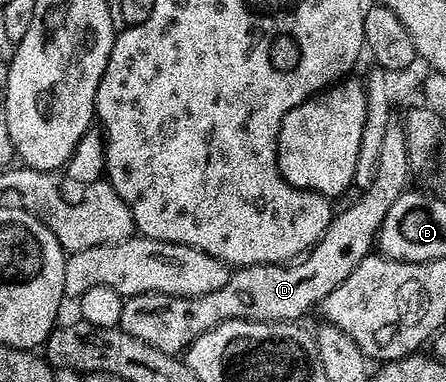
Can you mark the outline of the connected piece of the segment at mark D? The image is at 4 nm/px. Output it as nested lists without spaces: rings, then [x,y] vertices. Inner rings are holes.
[[[391,122],[381,141],[378,168],[375,170],[374,181],[361,193],[355,204],[350,204],[342,213],[335,215],[330,221],[328,230],[320,237],[318,243],[305,253],[304,258],[297,262],[285,264],[247,264],[231,271],[228,282],[220,286],[220,290],[212,290],[212,294],[203,296],[165,296],[163,292],[149,292],[143,296],[131,296],[123,303],[121,327],[132,338],[140,338],[140,342],[148,342],[148,346],[154,346],[169,356],[178,356],[185,353],[186,349],[197,336],[204,334],[210,328],[222,324],[226,320],[257,320],[259,322],[298,322],[301,316],[309,308],[317,309],[344,278],[360,266],[360,262],[368,255],[376,244],[376,237],[388,210],[392,210],[392,202],[400,198],[402,192],[407,191],[412,173],[410,155],[406,145],[406,129],[401,123]]]

